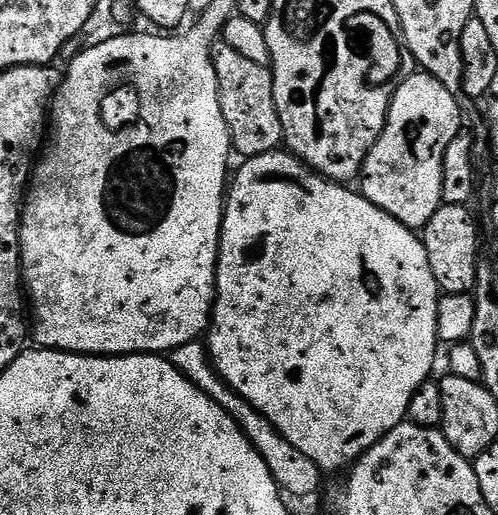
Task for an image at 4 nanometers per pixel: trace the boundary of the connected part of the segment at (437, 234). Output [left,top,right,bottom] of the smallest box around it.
[423,203,479,294]

